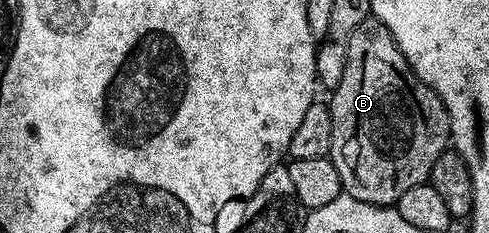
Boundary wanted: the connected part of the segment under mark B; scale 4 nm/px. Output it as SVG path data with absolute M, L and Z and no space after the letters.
M373 16L352 32L344 76L340 76L340 84L329 97L332 148L328 157L336 172L340 172L343 191L361 202L393 207L408 188L421 186L429 179L432 164L436 164L439 156L451 145L450 117L440 96L414 75L392 32L388 32L388 28Z

